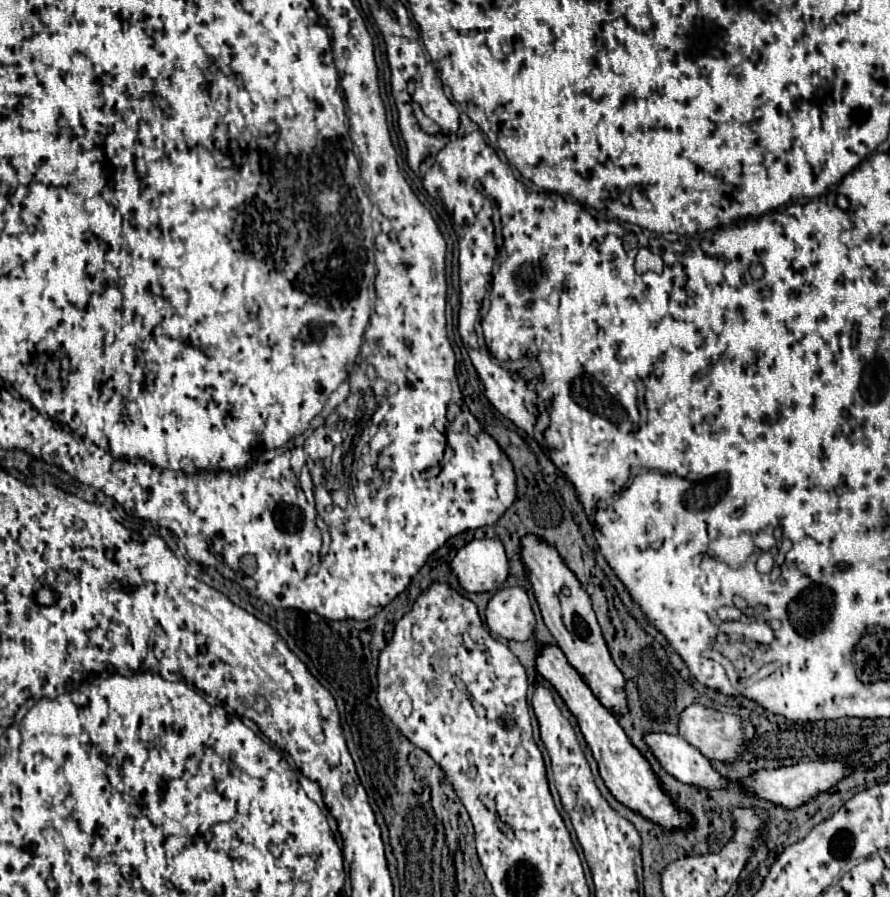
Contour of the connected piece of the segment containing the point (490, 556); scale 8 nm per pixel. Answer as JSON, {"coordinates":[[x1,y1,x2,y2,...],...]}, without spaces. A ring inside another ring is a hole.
{"coordinates":[[494,539,470,541,450,563,460,587,468,593,494,593,508,577,508,559,504,545]]}

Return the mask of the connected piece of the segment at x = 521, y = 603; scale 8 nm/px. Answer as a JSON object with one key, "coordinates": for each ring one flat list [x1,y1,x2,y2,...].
{"coordinates":[[508,587,498,591,486,605,486,625,504,639,526,641,534,635,534,613,526,591]]}

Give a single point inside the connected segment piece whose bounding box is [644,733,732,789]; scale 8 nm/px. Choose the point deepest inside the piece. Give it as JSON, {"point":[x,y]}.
{"point":[676,755]}

